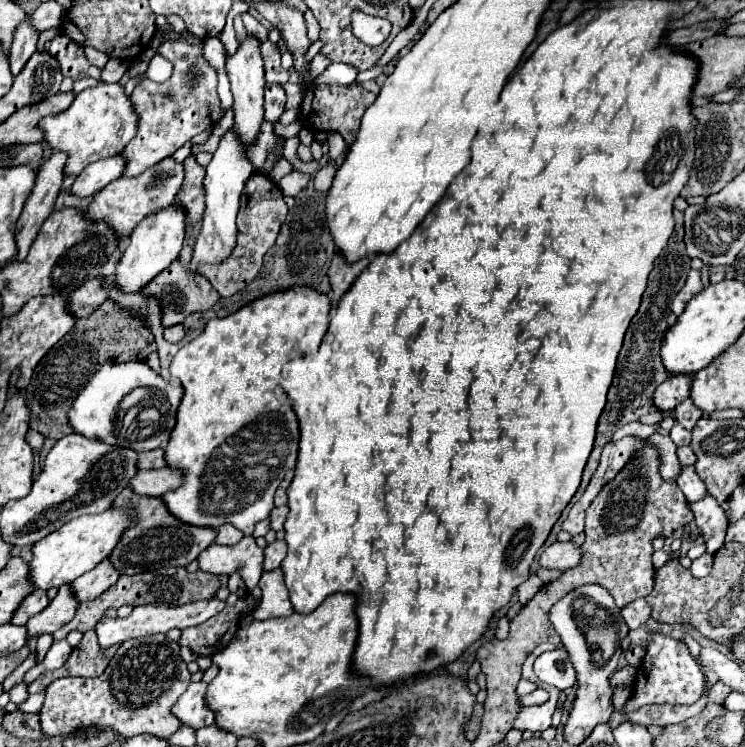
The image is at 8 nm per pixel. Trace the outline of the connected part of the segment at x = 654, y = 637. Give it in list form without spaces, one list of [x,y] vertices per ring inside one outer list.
[[[652,633],[650,643],[648,643],[648,653],[646,653],[642,665],[638,667],[634,693],[624,707],[624,713],[628,715],[630,711],[644,707],[644,705],[652,705],[652,703],[692,705],[702,697],[704,687],[706,687],[706,679],[704,679],[696,659],[690,655],[688,645],[684,641],[674,641],[660,633]]]

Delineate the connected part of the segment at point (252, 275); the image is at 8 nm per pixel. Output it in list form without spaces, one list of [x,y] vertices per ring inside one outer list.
[[[252,175],[244,187],[244,195],[240,199],[240,213],[238,213],[238,245],[232,251],[232,255],[218,265],[204,265],[198,267],[198,273],[206,275],[208,281],[214,285],[214,289],[220,293],[220,297],[232,297],[234,293],[242,291],[250,281],[256,279],[260,273],[260,267],[264,263],[264,255],[272,247],[272,243],[278,237],[280,225],[286,219],[288,207],[282,199],[280,187],[270,181],[266,175]]]

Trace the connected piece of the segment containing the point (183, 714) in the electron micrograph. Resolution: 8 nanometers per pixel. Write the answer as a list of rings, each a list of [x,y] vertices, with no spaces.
[[[204,681],[190,683],[186,693],[172,707],[172,713],[180,719],[182,725],[188,725],[192,729],[202,729],[202,727],[208,727],[214,723],[212,711],[206,711],[206,707],[204,707],[206,687],[208,685]]]

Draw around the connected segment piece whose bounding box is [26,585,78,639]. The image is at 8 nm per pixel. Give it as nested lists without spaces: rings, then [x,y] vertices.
[[[64,585],[56,599],[40,613],[40,615],[34,615],[32,619],[28,619],[26,623],[26,637],[32,639],[32,637],[40,637],[44,633],[54,633],[58,631],[62,625],[66,625],[72,615],[76,613],[76,599],[72,599],[72,593],[68,591],[68,585]]]

